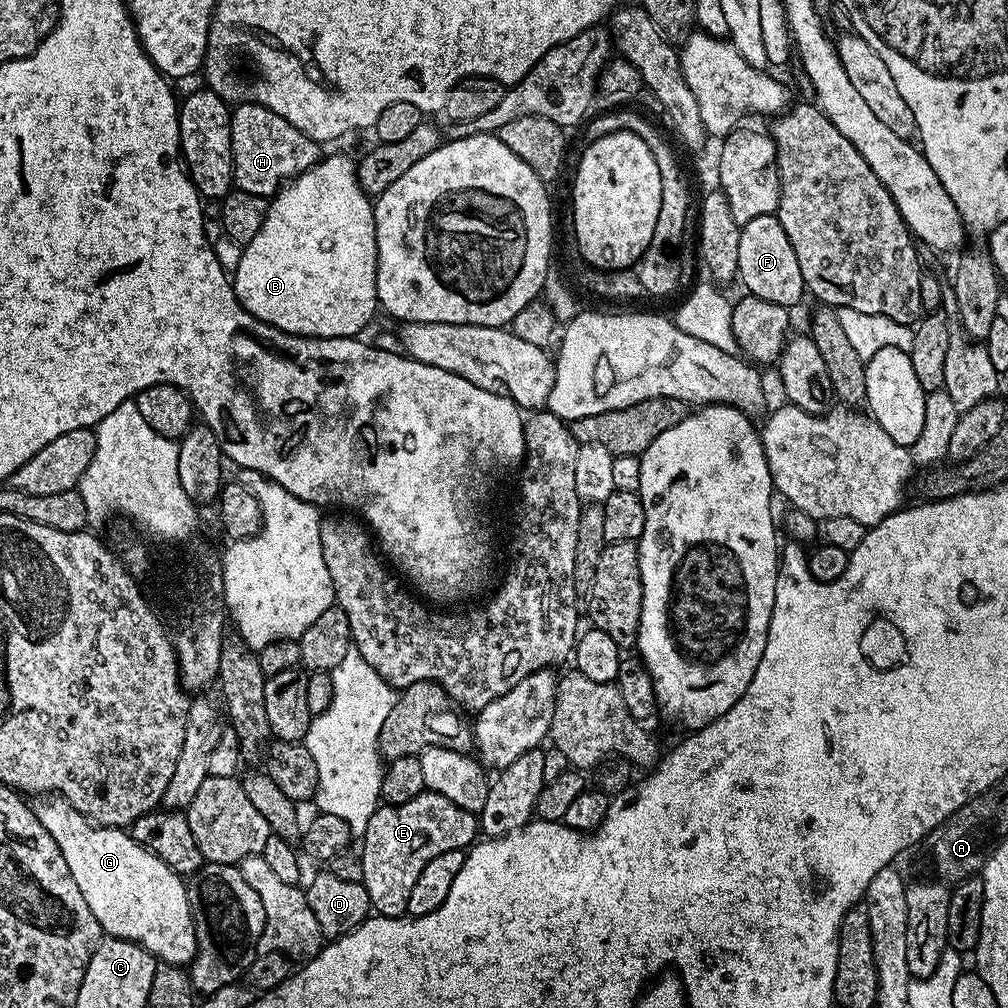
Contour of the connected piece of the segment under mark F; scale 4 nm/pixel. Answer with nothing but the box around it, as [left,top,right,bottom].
[738,215,806,310]

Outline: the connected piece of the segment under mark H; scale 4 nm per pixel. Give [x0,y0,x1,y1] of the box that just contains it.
[230,102,321,198]

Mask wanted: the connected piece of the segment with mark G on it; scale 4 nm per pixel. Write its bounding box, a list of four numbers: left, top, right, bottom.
[34,794,196,965]

